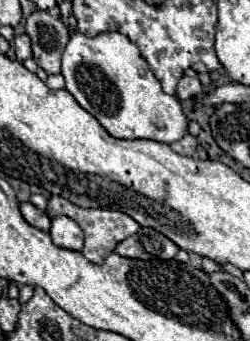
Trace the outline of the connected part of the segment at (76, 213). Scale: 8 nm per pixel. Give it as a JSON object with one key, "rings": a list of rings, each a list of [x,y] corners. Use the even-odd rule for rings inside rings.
{"rings":[[[57,195],[49,197],[47,209],[45,213],[53,219],[57,215],[67,215],[73,221],[77,221],[77,225],[83,229],[85,233],[85,245],[83,245],[83,255],[91,261],[91,263],[103,263],[107,259],[109,253],[113,253],[115,245],[119,241],[123,241],[125,237],[133,235],[139,231],[139,223],[135,219],[131,219],[127,213],[123,211],[113,211],[113,209],[83,209],[83,207],[75,207],[71,201],[67,199],[59,199]]]}

